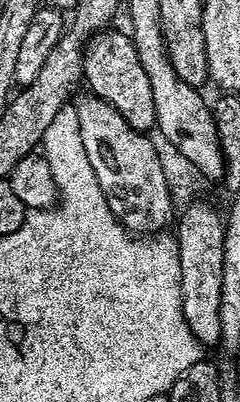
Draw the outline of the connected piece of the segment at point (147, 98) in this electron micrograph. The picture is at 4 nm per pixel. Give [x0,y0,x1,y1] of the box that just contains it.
[84,31,156,134]

